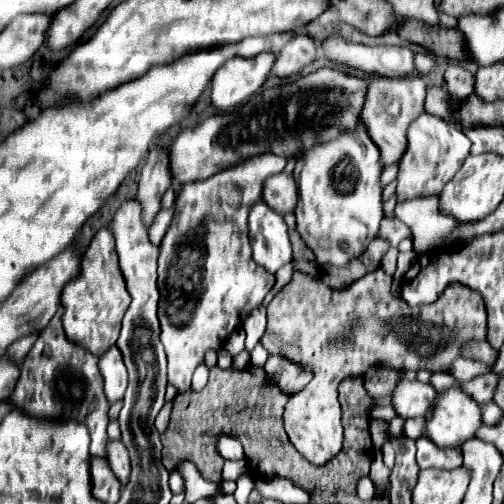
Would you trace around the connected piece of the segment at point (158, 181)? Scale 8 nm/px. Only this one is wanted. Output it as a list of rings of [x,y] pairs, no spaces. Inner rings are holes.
[[[157,146],[149,150],[149,156],[139,180],[139,192],[137,192],[139,202],[143,204],[143,220],[147,226],[151,224],[153,216],[161,208],[159,202],[163,192],[173,184],[171,168],[167,168],[167,164],[171,164],[167,160],[167,146]]]

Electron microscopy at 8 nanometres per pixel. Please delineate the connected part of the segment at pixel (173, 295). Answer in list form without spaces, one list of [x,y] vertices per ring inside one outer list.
[[[263,154],[247,158],[207,180],[197,180],[195,184],[185,184],[177,198],[173,222],[161,242],[159,254],[159,322],[161,322],[161,344],[167,354],[167,378],[179,392],[191,388],[191,376],[195,368],[203,362],[209,348],[219,348],[227,336],[237,330],[249,312],[257,308],[267,292],[275,284],[275,276],[265,268],[259,268],[251,256],[251,242],[247,236],[247,216],[253,204],[263,198],[263,184],[267,176],[283,172],[285,158],[275,154]]]

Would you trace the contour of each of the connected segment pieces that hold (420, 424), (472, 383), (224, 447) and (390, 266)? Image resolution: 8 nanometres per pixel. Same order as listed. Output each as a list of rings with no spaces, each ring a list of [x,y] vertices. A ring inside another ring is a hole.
[[[411,418],[411,420],[407,420],[407,422],[405,422],[403,434],[405,434],[407,438],[417,440],[423,432],[425,432],[425,418]]]
[[[489,372],[489,374],[483,374],[483,376],[475,376],[469,382],[463,382],[461,388],[469,396],[473,396],[477,402],[487,404],[487,402],[493,402],[493,396],[495,396],[495,390],[497,390],[497,382],[499,382],[499,376],[495,372]]]
[[[221,436],[219,438],[219,454],[225,460],[243,460],[245,458],[241,442],[235,440],[235,438],[231,438],[231,436]]]
[[[389,248],[389,252],[383,256],[383,260],[381,260],[381,268],[383,268],[387,274],[393,274],[393,272],[395,272],[397,254],[399,254],[399,250],[397,250],[397,248]]]

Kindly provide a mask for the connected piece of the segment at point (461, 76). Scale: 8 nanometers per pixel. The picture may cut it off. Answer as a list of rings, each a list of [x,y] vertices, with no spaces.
[[[449,64],[447,72],[445,72],[445,82],[447,82],[449,94],[459,100],[467,98],[471,94],[471,88],[475,88],[473,74],[459,64]]]

